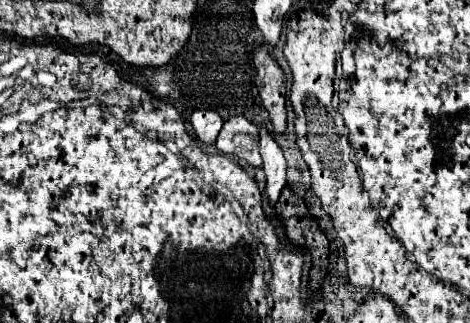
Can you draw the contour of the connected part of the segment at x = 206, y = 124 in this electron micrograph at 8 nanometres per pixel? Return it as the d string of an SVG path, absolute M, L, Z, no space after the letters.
M195 110L191 116L191 124L203 144L213 144L223 126L223 118L213 110Z

